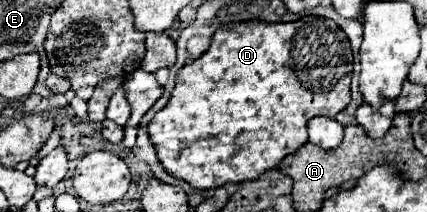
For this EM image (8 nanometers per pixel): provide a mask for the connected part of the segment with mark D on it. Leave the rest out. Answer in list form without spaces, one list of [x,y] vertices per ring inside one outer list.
[[[304,16],[296,22],[286,22],[286,24],[284,22],[282,24],[252,22],[252,24],[246,24],[244,30],[218,30],[212,36],[212,44],[210,44],[208,52],[204,52],[192,64],[180,68],[180,72],[176,74],[176,86],[172,90],[172,96],[170,96],[168,104],[160,112],[156,112],[156,116],[148,124],[148,134],[150,134],[150,140],[156,148],[156,154],[158,154],[158,160],[162,164],[162,168],[170,176],[174,176],[178,180],[184,180],[184,182],[192,184],[198,190],[218,188],[218,186],[224,186],[228,182],[238,184],[238,182],[246,182],[246,180],[256,180],[268,168],[278,166],[284,156],[292,154],[294,150],[298,150],[300,146],[306,144],[306,140],[308,140],[306,124],[308,124],[310,118],[314,118],[314,116],[334,118],[338,112],[342,112],[350,104],[352,62],[354,62],[352,60],[352,50],[350,50],[350,42],[348,42],[346,34],[338,28],[336,22],[326,20],[326,18],[318,18],[318,16]]]

